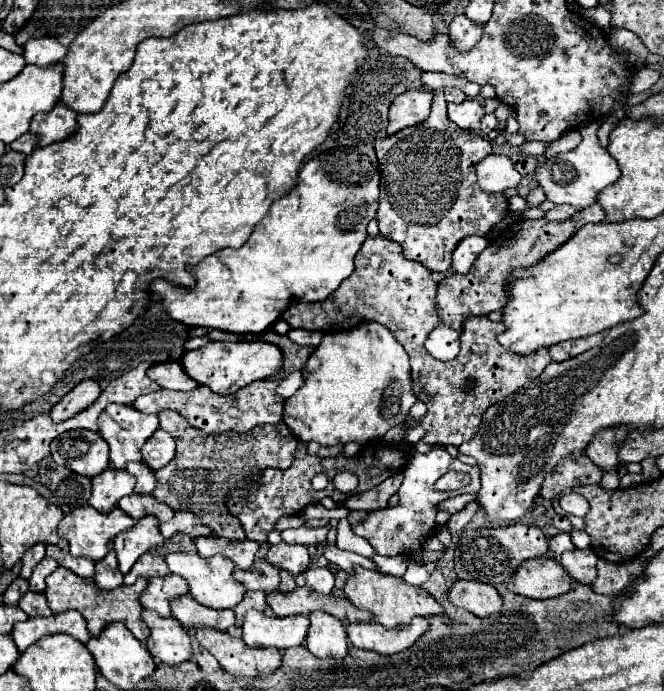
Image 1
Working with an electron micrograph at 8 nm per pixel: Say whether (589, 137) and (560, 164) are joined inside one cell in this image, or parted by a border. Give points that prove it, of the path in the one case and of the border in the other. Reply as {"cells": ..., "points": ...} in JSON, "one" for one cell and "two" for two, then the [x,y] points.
{"cells":"one","points":[[575,158],[561,160]]}

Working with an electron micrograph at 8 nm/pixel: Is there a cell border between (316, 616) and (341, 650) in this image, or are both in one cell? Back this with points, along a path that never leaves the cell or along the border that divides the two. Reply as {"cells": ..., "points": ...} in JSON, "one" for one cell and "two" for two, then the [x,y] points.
{"cells":"one","points":[[327,631]]}

